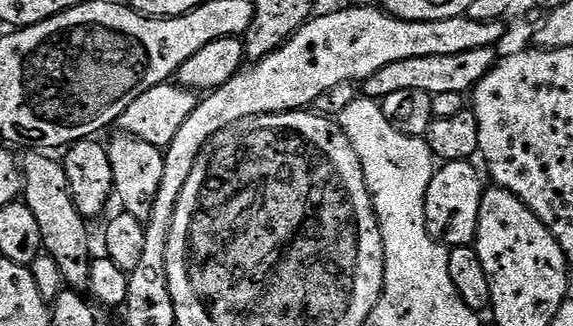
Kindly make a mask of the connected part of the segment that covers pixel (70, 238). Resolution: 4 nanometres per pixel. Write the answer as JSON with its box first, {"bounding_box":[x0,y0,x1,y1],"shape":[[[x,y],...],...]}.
{"bounding_box":[23,150,95,289],"shape":[[[37,150],[30,151],[28,155],[23,160],[23,203],[39,222],[42,249],[57,263],[62,281],[70,289],[88,289],[95,259],[95,253],[89,249],[90,225],[75,206],[65,169],[49,157],[52,155]]]}

